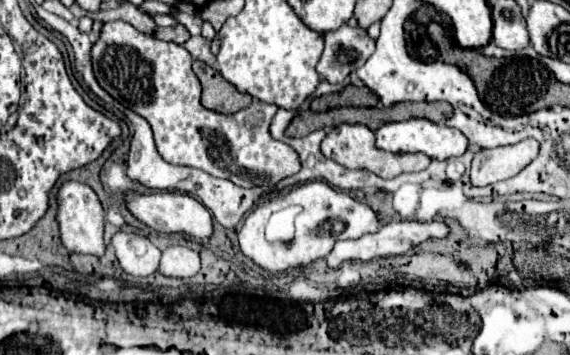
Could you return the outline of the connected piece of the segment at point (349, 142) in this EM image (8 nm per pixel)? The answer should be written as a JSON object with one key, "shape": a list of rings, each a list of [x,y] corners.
{"shape":[[[338,125],[324,137],[322,153],[346,169],[366,169],[382,179],[392,179],[404,171],[422,171],[430,165],[430,159],[424,153],[390,153],[378,149],[374,141],[374,131],[370,131],[366,125]]]}

